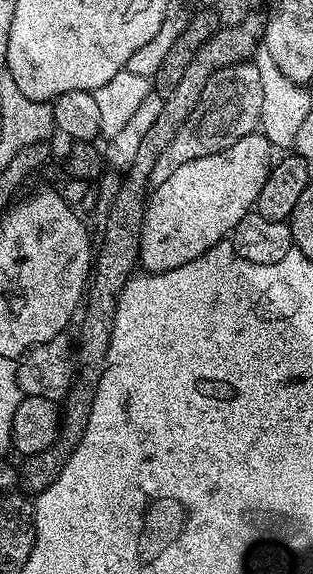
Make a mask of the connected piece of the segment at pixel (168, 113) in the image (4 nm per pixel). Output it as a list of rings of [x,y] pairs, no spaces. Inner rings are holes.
[[[248,16],[239,24],[222,27],[216,33],[212,34],[208,42],[202,44],[199,48],[199,52],[195,52],[195,60],[191,60],[191,64],[187,64],[187,72],[183,72],[183,80],[179,80],[178,86],[175,87],[175,92],[171,92],[171,96],[164,98],[165,103],[163,104],[163,109],[159,111],[159,116],[154,121],[154,124],[151,125],[151,128],[145,133],[143,140],[140,141],[139,148],[136,150],[135,160],[131,161],[127,173],[122,177],[119,192],[116,195],[116,199],[112,202],[111,212],[108,213],[107,228],[99,233],[101,243],[98,241],[95,246],[95,261],[91,267],[93,275],[87,287],[87,305],[84,307],[84,310],[86,309],[85,315],[83,315],[84,310],[80,315],[80,318],[82,317],[81,335],[75,338],[73,383],[70,384],[69,390],[64,396],[63,405],[59,410],[61,429],[57,431],[55,440],[51,444],[47,444],[47,448],[43,448],[43,452],[35,452],[34,454],[28,455],[22,461],[25,463],[20,463],[19,466],[19,481],[30,495],[36,496],[43,493],[55,481],[59,476],[59,472],[63,472],[63,464],[67,464],[71,452],[75,452],[75,448],[79,448],[79,440],[83,440],[83,432],[87,432],[87,420],[91,420],[91,404],[95,404],[95,392],[99,388],[99,380],[105,367],[107,344],[111,340],[111,328],[113,327],[113,316],[117,307],[117,300],[126,282],[129,281],[131,275],[139,266],[141,233],[145,227],[145,204],[147,201],[147,191],[150,189],[149,177],[151,176],[151,168],[155,168],[155,160],[159,160],[159,156],[163,156],[167,144],[171,144],[171,140],[175,140],[175,132],[179,132],[179,128],[183,128],[183,124],[187,124],[191,112],[195,112],[203,88],[208,84],[214,72],[233,63],[246,62],[252,59],[259,48],[259,43],[263,35],[264,19],[260,16]]]

